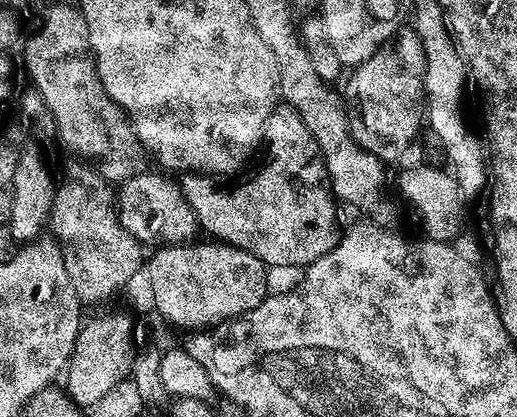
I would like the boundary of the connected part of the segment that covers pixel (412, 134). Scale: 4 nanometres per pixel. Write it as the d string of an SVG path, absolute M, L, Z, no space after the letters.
M405 27L391 42L380 47L371 59L365 60L352 72L354 75L347 89L347 95L351 99L349 129L360 149L373 154L383 163L390 163L389 161L397 160L412 145L425 121L425 69L425 48L422 46L421 37L414 28Z

